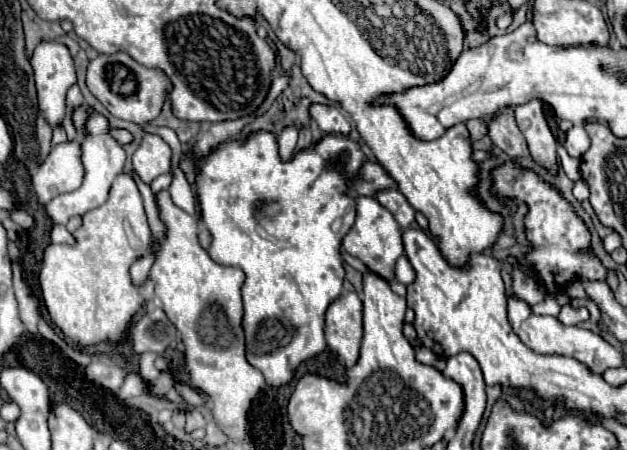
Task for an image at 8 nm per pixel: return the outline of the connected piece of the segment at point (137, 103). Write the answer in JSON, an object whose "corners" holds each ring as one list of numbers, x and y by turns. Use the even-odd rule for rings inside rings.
{"corners":[[117,52,117,54,99,54,95,60,89,62,87,66,87,88,89,92,115,116,115,118,121,118,121,120,129,120,129,122,135,122,135,124,145,124,145,122,151,122,155,120,159,114,161,114,161,108,163,108,163,102,169,98,169,92,173,90,173,84,169,82,167,74,159,68,145,68,141,64,137,64,131,56,127,56,125,52],[109,62,121,62,125,64,137,78,137,92,127,96,127,94,117,94,109,88,109,84,105,82,105,66]]}

